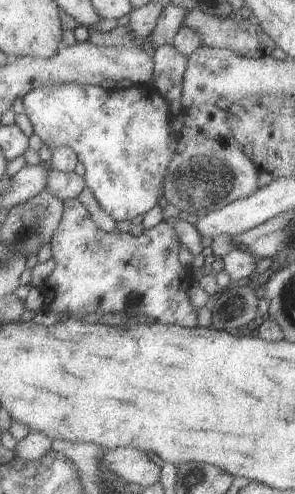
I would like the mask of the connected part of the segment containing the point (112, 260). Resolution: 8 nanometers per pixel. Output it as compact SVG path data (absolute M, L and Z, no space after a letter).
M78 198L64 199L63 211L57 229L49 240L51 257L55 260L52 272L45 278L39 292L45 312L72 312L70 318L80 318L90 312L122 312L130 316L146 315L158 323L178 326L196 326L196 308L188 301L188 289L194 281L190 267L178 261L178 237L170 221L162 220L152 228L143 229L138 236L124 231L100 230L86 207Z

